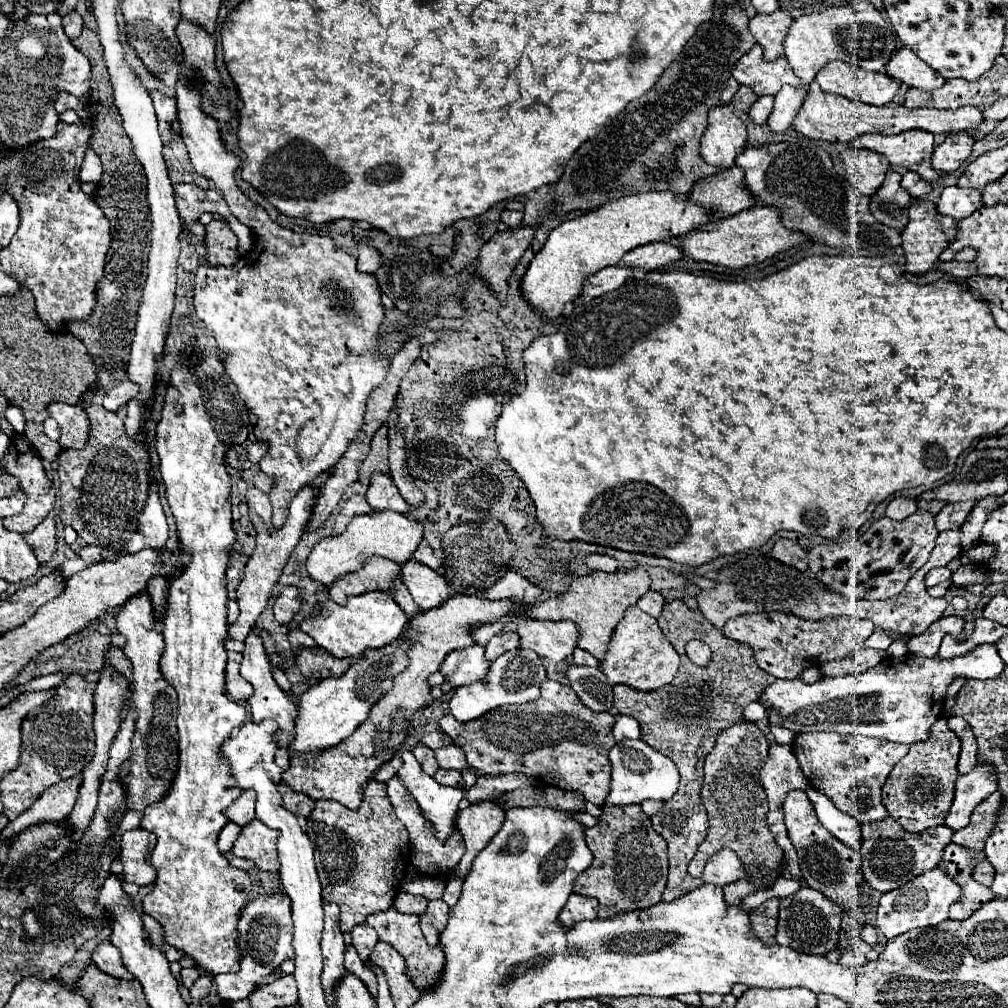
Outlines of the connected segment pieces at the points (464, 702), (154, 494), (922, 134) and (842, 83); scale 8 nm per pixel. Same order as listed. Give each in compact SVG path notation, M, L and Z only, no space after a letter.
M514 649L508 651L504 655L500 655L492 665L490 671L486 675L486 679L474 683L474 685L466 685L466 687L456 687L454 695L450 699L450 713L462 721L468 723L472 719L482 717L484 713L488 713L494 707L500 705L508 705L508 703L526 703L526 701L534 701L540 695L540 683L546 679L546 671L542 665L542 659L530 651L530 649Z
M150 477L150 489L144 503L144 509L138 513L138 525L132 539L126 543L125 552L137 553L142 549L162 549L168 539L166 517L158 499L158 485Z
M908 131L898 135L858 135L850 141L850 147L864 147L886 155L892 165L902 165L916 171L930 183L938 183L940 173L932 169L930 157L934 151L934 135L926 131Z
M830 61L826 67L822 67L816 75L816 83L826 93L844 95L868 105L890 103L900 87L900 81L886 73L870 73L844 61Z

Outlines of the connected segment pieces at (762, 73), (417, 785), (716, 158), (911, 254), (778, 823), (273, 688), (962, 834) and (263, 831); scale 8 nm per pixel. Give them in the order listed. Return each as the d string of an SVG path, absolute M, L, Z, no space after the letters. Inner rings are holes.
M754 45L752 51L736 63L732 75L740 85L748 85L750 89L754 89L756 95L776 95L782 85L800 85L798 77L790 71L786 57L766 61L762 57L760 45Z
M404 751L404 753L402 753L402 761L404 761L404 765L402 765L400 771L398 771L398 777L400 777L402 785L410 791L410 795L412 795L414 801L418 803L418 809L422 811L424 819L432 823L436 839L448 839L448 837L452 835L454 827L456 827L456 819L458 819L458 811L460 811L458 803L460 803L460 799L464 797L466 789L462 789L462 787L444 787L444 785L436 783L434 777L430 777L430 775L426 775L426 773L422 771L420 763L414 759L414 755L412 755L410 751Z
M726 105L714 107L714 111L710 111L708 123L710 125L700 143L700 155L706 163L728 169L734 165L734 157L738 155L738 151L746 147L746 125Z
M914 199L910 205L910 221L902 231L902 249L906 253L906 271L912 275L926 275L934 263L938 261L940 253L958 239L958 223L952 217L940 215L932 201Z
M768 723L764 725L762 731L764 731L764 735L766 735L768 743L770 743L768 761L764 763L764 767L762 767L762 771L760 771L760 781L762 781L762 785L764 785L766 799L768 799L768 803L770 803L770 811L768 811L768 815L766 815L766 823L768 823L770 831L772 831L772 835L774 835L778 847L784 851L784 865L782 865L782 871L788 873L788 875L794 877L794 879L800 879L798 857L796 857L796 851L794 851L794 847L792 847L792 843L790 843L790 839L788 839L788 831L786 831L786 825L784 825L782 803L784 803L784 797L786 797L788 791L792 791L792 789L802 789L802 791L806 791L808 779L804 777L804 773L802 773L802 769L800 769L800 765L798 765L798 761L796 761L796 757L794 757L792 747L776 743L776 741L774 741L774 735L770 733L770 725L768 725Z
M248 635L244 639L244 651L242 651L244 659L242 659L242 665L240 665L240 675L252 683L254 687L254 693L252 697L248 699L250 703L250 711L252 711L252 719L254 721L262 721L262 719L274 719L278 725L280 725L280 731L276 735L276 741L280 747L288 747L290 743L290 731L294 729L294 715L298 713L296 711L296 705L294 701L278 687L278 683L274 681L272 677L272 671L270 671L270 661L266 657L266 651L264 651L264 645L262 645L262 639L258 635Z
M996 791L990 797L986 797L972 813L972 819L968 823L968 827L954 831L952 841L958 843L960 847L968 847L974 851L982 851L986 835L990 835L992 827L994 827L994 819L998 815L998 807L1002 801L1002 793Z
M254 819L250 825L246 825L236 839L232 853L236 857L252 859L260 869L264 871L278 871L278 853L276 853L276 839L278 831L262 825L258 819Z

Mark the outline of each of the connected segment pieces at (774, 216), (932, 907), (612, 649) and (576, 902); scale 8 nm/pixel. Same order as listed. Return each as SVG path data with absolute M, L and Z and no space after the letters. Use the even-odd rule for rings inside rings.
M756 205L752 209L740 211L738 215L732 215L728 219L710 221L698 227L696 231L692 231L688 237L674 239L674 243L682 247L686 257L694 261L706 261L712 265L730 267L730 269L742 269L754 263L762 263L764 259L776 253L788 251L804 241L808 241L808 235L794 229L786 229L782 225L780 211L774 207L764 207L764 205Z
M940 865L924 871L922 875L910 879L902 887L896 887L888 893L882 895L878 903L878 931L882 931L888 939L902 935L904 931L910 929L922 929L922 927L932 927L948 919L950 905L954 905L962 897L960 885L954 881L954 877L944 871Z
M630 605L612 635L608 653L600 667L610 679L610 685L628 685L638 691L656 691L674 679L678 663L680 657L670 647L670 641L662 635L656 619L642 613L636 605Z
M572 893L568 903L564 905L562 913L560 913L560 923L566 929L572 929L576 923L584 921L584 919L596 919L598 915L598 901L592 897L584 897L584 895L576 895Z

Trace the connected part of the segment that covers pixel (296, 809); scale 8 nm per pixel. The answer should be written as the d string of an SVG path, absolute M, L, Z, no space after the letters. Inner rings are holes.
M282 783L282 797L284 797L284 807L288 811L292 811L294 815L304 815L304 817L310 817L312 809L314 809L314 801L304 795L304 793L296 793L292 791L288 785Z

